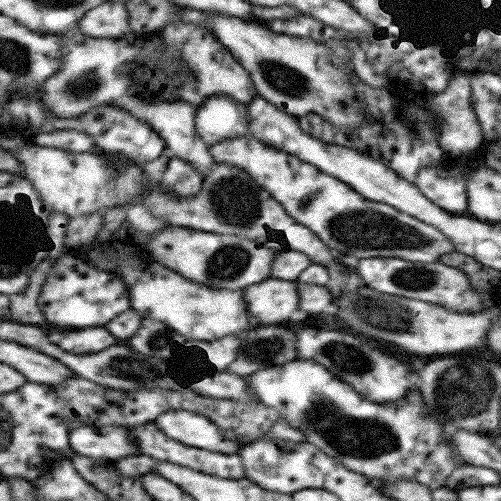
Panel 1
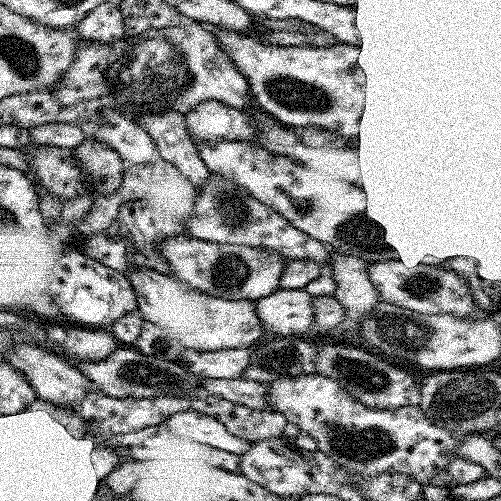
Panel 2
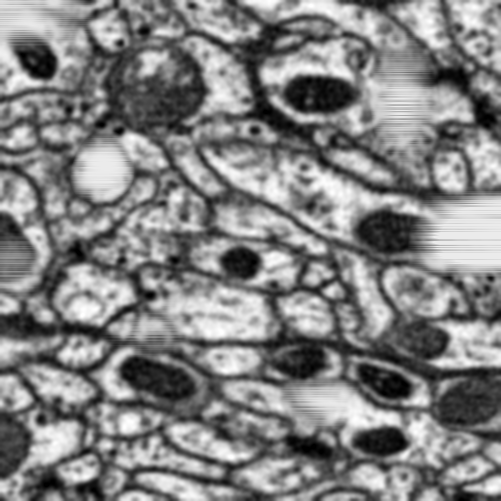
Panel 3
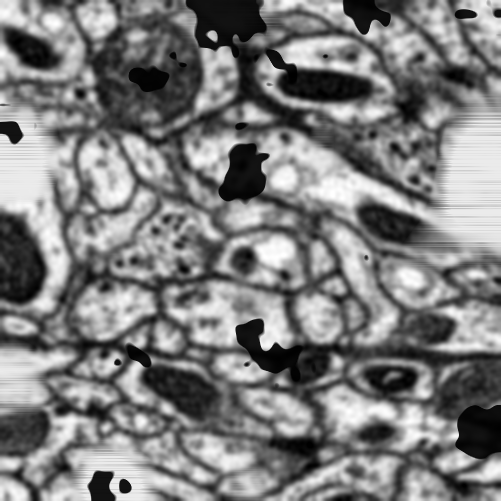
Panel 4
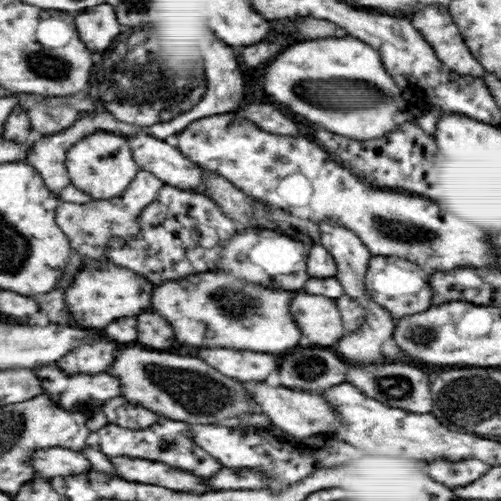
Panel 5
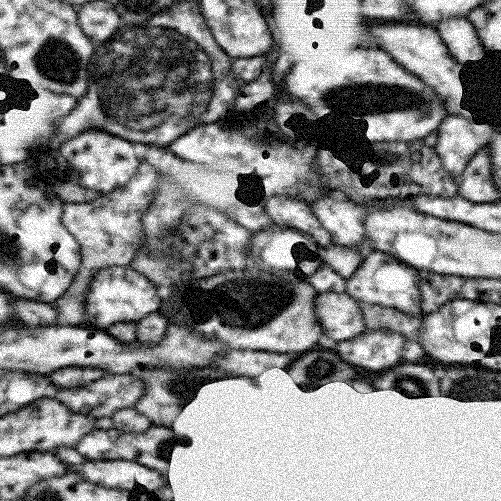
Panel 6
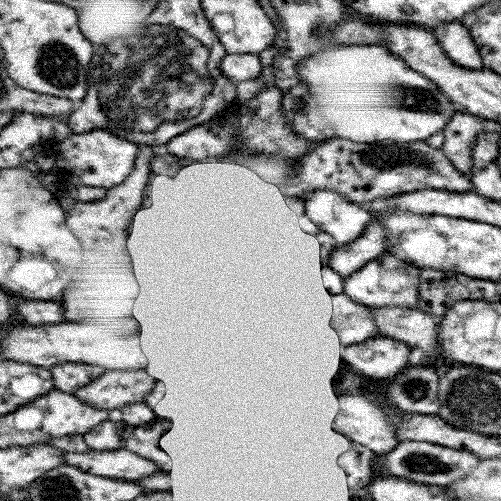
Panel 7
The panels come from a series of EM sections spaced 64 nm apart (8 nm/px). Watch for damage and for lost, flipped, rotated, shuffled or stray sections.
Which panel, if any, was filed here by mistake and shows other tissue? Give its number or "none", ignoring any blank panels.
none

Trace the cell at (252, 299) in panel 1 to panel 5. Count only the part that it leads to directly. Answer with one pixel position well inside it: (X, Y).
(318, 318)

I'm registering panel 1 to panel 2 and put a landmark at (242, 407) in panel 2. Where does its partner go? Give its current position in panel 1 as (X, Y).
(239, 405)

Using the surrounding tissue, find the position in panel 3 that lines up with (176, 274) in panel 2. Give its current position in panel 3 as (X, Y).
(177, 263)

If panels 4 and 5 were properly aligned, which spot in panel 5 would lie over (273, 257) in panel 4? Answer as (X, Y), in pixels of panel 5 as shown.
(269, 261)

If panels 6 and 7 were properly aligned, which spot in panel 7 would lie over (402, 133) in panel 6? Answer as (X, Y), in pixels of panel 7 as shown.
(403, 131)

